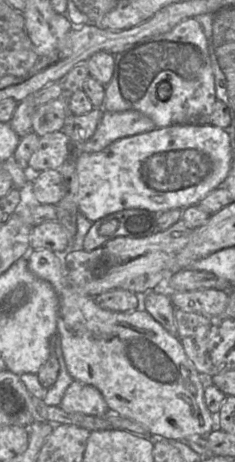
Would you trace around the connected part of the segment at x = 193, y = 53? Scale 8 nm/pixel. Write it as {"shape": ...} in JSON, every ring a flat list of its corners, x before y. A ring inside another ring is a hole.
{"shape":[[196,18,183,20,170,31,140,39,114,54,112,78,105,86,104,111,139,111,150,117,157,128,172,125,210,124,216,99,215,79,208,43,201,24]]}

